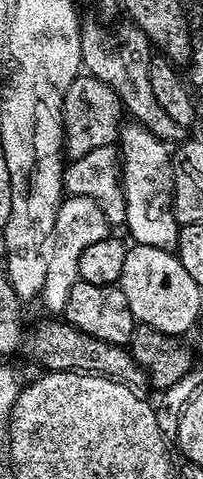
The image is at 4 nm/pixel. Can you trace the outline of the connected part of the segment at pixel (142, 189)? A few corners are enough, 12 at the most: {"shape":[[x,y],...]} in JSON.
{"shape":[[139,122],[121,128],[124,227],[174,251],[171,148]]}

